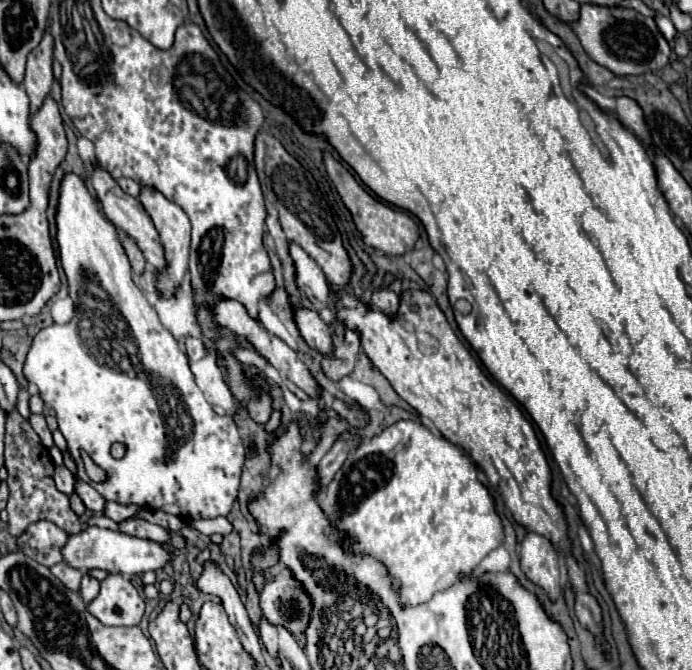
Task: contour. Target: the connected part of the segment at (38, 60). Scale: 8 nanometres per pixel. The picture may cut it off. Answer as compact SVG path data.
M50 32L44 34L42 42L30 52L28 66L26 66L26 78L24 78L24 90L30 98L30 112L34 114L44 98L50 94L54 76L52 76L52 56L54 52L54 38Z

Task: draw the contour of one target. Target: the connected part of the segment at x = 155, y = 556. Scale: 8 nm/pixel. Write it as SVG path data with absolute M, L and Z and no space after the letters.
M88 526L86 530L68 536L68 542L62 548L62 558L68 566L82 570L82 572L102 568L102 570L108 570L110 574L134 576L134 574L142 574L146 570L164 568L172 556L170 556L170 552L166 552L160 544L156 544L152 540L140 540L140 538L134 538L134 536L128 536L122 532Z

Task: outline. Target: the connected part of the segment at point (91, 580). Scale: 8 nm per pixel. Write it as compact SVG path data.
M84 574L84 576L82 576L80 594L82 594L82 600L84 600L86 604L98 596L98 588L100 588L100 582L98 582L94 576L90 576L90 574Z

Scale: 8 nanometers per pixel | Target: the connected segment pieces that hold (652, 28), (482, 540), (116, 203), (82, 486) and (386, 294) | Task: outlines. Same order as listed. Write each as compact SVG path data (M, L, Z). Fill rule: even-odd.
M584 4L580 10L580 20L572 24L572 28L588 56L620 76L656 72L664 68L670 60L670 46L656 28L656 22L638 14L632 8L606 8Z
M400 420L350 452L318 506L332 532L340 534L340 546L350 556L372 556L384 564L388 576L398 586L400 606L428 602L436 592L442 592L456 584L458 578L468 576L480 560L504 540L494 500L478 480L478 470L472 460L462 448L414 420Z
M100 164L92 170L90 180L92 180L92 186L94 186L94 190L96 190L98 202L100 202L102 210L104 210L106 218L108 218L118 230L124 230L124 232L138 244L138 248L142 250L144 258L146 258L156 270L164 268L164 250L160 248L158 232L156 232L156 228L154 228L150 216L144 212L142 204L140 204L136 198L132 198L132 196L128 196L126 192L122 192L122 188L116 184L116 180L110 178L110 174L108 174Z
M76 476L76 484L74 484L74 492L82 498L84 506L92 512L102 512L104 510L104 498L86 482L82 482L78 476Z
M382 288L382 290L376 290L372 294L372 304L382 314L394 316L398 312L398 308L400 308L400 298L390 288Z

